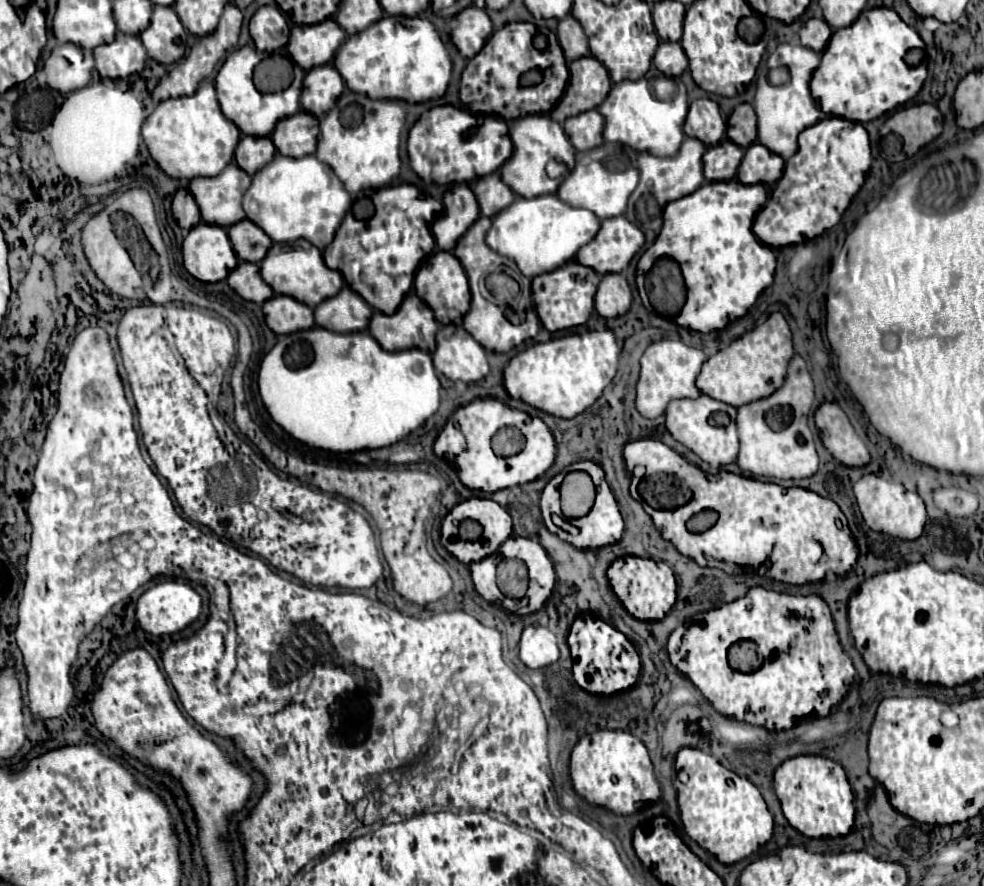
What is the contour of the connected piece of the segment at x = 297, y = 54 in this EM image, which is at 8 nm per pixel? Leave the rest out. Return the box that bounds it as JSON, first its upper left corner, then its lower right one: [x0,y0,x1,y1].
[287,18,345,70]

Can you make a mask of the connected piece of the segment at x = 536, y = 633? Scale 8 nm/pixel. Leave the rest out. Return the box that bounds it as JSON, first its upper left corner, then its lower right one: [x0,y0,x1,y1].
[519,626,559,670]

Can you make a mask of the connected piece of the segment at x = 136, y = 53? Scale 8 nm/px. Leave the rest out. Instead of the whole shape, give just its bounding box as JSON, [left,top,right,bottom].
[93,30,147,78]

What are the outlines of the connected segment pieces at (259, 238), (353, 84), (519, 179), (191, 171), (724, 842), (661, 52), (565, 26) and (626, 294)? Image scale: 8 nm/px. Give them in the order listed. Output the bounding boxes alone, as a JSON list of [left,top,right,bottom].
[[227,220,273,264],[333,16,451,102],[499,114,575,198],[143,82,241,180],[675,748,774,864],[653,42,687,78],[557,16,589,62],[595,274,631,318]]

